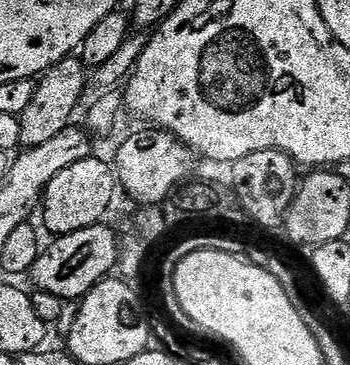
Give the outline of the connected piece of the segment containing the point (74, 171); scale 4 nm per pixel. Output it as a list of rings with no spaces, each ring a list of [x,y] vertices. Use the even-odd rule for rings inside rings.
[[[96,158],[78,161],[56,174],[52,182],[48,182],[46,191],[42,193],[40,213],[42,212],[41,227],[46,227],[51,232],[51,237],[76,234],[76,230],[90,228],[107,219],[106,211],[114,200],[114,188],[116,192],[116,172],[107,161],[106,164]]]

